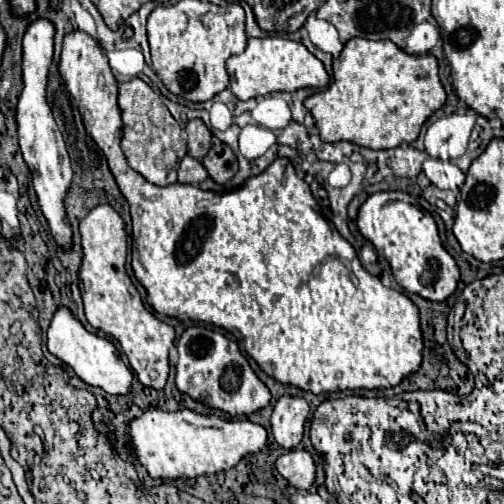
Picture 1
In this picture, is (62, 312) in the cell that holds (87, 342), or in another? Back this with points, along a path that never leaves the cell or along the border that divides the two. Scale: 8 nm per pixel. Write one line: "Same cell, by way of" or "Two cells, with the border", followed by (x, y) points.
Same cell, by way of (75, 328)

